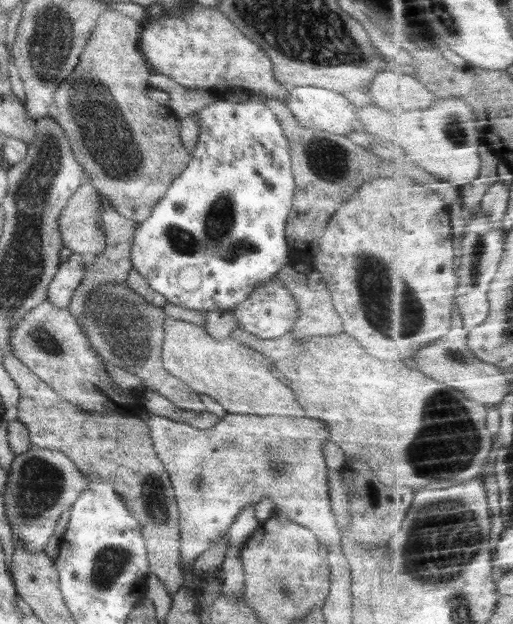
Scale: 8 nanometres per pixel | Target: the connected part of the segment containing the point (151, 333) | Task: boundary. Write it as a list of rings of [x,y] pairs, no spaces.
[[[125,282],[100,284],[90,292],[84,311],[84,329],[92,348],[105,361],[110,361],[127,372],[138,375],[145,389],[158,392],[172,403],[194,412],[206,410],[204,403],[184,381],[166,371],[161,358],[164,328],[167,318],[161,307],[156,307],[134,292]]]

